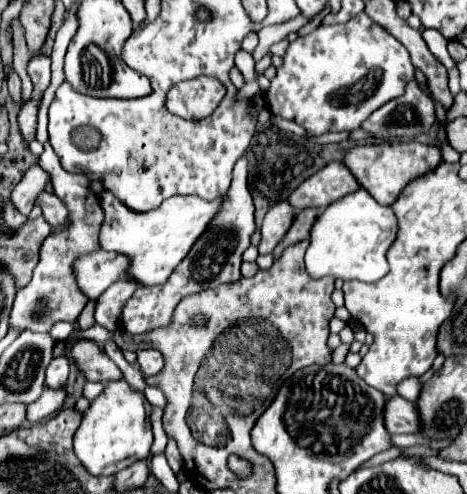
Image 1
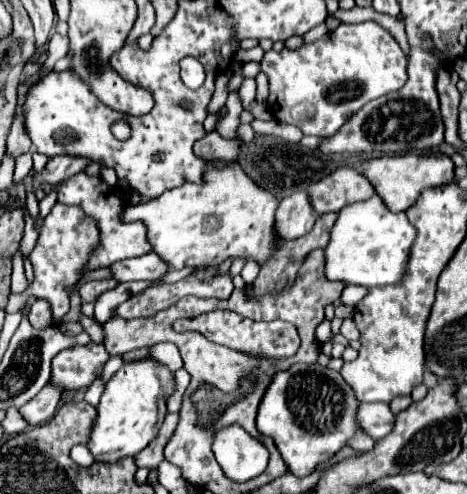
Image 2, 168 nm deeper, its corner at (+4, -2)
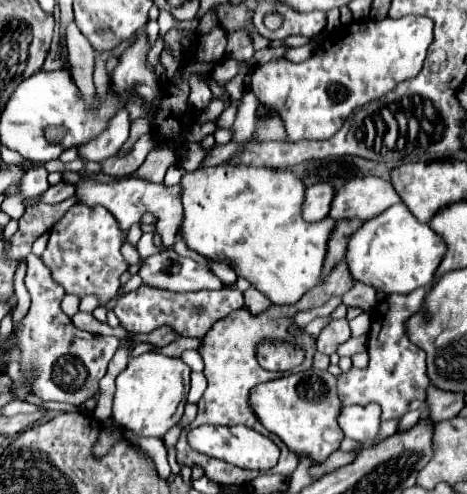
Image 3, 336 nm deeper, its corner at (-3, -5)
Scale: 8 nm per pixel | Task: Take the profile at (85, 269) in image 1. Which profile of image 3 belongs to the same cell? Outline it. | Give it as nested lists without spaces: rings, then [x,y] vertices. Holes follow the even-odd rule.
[[[161,249],[145,259],[139,269],[143,283],[167,291],[225,289],[227,285],[205,265],[177,255],[173,249]]]

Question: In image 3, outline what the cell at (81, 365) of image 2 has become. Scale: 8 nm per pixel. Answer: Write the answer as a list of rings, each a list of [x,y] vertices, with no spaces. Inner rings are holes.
[[[27,255],[27,291],[31,295],[31,307],[27,315],[15,323],[15,329],[7,337],[7,349],[3,355],[5,365],[9,363],[9,353],[13,347],[21,351],[21,369],[31,369],[35,373],[33,391],[43,401],[63,401],[71,405],[83,405],[89,397],[99,391],[99,381],[107,371],[107,363],[115,355],[119,345],[117,337],[101,337],[81,331],[73,321],[61,311],[61,299],[65,295],[63,287],[55,283],[47,265],[37,255]]]

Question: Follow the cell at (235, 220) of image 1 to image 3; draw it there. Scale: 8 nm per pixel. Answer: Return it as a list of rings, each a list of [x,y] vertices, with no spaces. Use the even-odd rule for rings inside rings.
[[[141,283],[139,289],[123,295],[123,299],[119,299],[113,311],[127,331],[149,333],[155,327],[169,325],[183,337],[205,337],[205,333],[213,327],[213,323],[217,323],[219,319],[227,317],[231,311],[241,307],[243,307],[243,295],[237,289],[223,289],[223,291],[203,289],[195,293],[173,293]]]

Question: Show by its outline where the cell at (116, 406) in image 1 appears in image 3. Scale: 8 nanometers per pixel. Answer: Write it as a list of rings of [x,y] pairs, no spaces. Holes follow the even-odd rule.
[[[143,353],[131,357],[127,367],[117,375],[113,417],[129,431],[143,437],[163,437],[171,425],[175,425],[175,415],[179,403],[185,401],[189,391],[191,369],[181,361],[181,357],[167,357],[161,353]]]

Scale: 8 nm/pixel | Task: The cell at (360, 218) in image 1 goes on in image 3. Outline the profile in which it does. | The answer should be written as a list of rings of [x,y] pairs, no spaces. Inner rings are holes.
[[[397,203],[379,217],[373,217],[373,221],[365,221],[359,231],[353,233],[345,261],[355,279],[375,285],[377,291],[411,293],[417,287],[433,283],[445,251],[445,241],[429,225],[419,223],[403,203]]]

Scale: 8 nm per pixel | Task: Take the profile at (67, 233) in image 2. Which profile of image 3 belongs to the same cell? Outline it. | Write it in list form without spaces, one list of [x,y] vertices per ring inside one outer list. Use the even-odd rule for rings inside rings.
[[[83,203],[73,205],[65,217],[51,229],[47,251],[41,255],[43,263],[51,269],[51,275],[59,285],[63,285],[69,295],[95,295],[103,307],[113,299],[121,287],[119,277],[127,271],[129,263],[121,255],[121,247],[127,241],[127,231],[123,231],[117,219],[103,207],[87,207]]]

